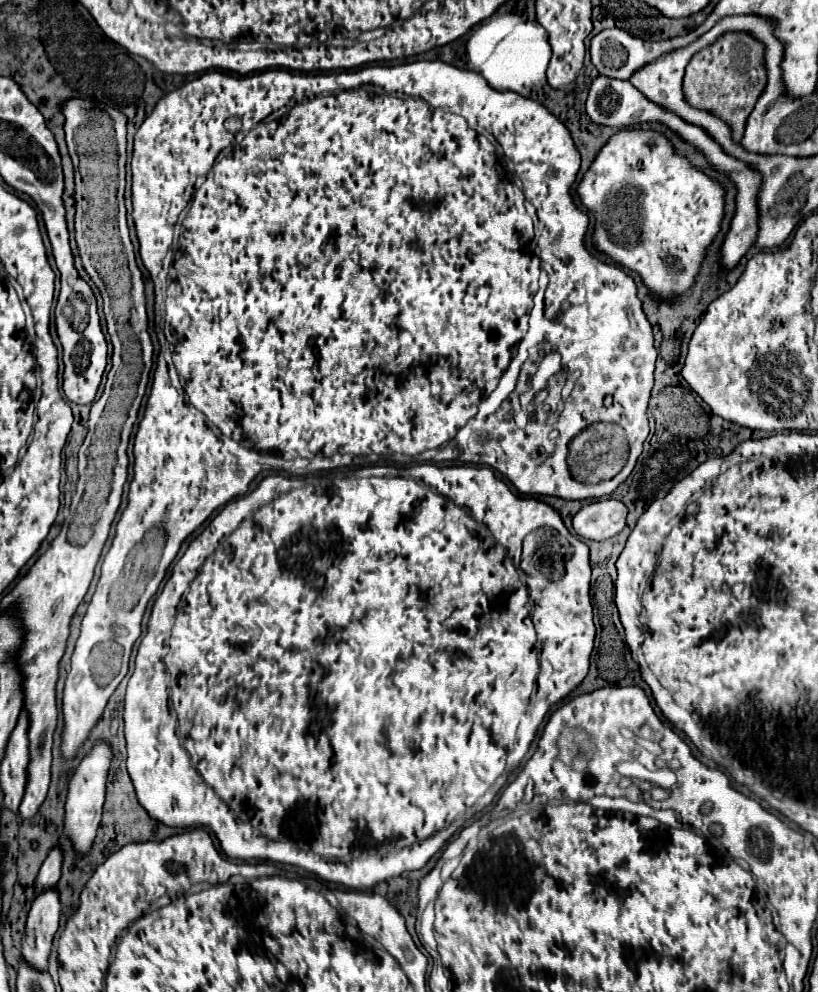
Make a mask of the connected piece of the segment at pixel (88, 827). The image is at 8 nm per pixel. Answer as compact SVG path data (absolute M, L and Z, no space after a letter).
M98 739L94 743L94 747L90 749L90 753L86 753L82 757L82 761L78 763L70 785L68 785L68 799L66 799L66 835L74 841L74 847L84 855L88 853L94 837L96 837L96 829L100 825L100 815L102 815L102 803L104 803L104 795L106 795L106 779L108 779L108 771L114 759L114 751L110 741L106 739Z

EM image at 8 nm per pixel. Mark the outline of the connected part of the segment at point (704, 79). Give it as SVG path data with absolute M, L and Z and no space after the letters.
M724 33L720 41L714 41L712 45L708 45L708 49L700 49L700 53L690 59L684 75L686 99L694 107L720 115L732 127L734 139L738 141L744 133L748 113L752 113L760 93L764 93L766 65L762 45L762 41L752 39L752 33Z

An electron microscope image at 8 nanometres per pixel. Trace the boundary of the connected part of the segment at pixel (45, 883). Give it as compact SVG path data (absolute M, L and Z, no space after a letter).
M54 845L52 851L48 853L40 873L38 873L38 879L36 879L36 893L48 889L50 885L56 885L56 881L60 879L62 875L62 861L64 861L64 851L60 845Z

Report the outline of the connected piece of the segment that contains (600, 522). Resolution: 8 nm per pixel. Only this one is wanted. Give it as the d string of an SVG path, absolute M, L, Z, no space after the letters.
M598 499L594 503L584 505L572 519L576 533L582 539L604 541L616 537L626 525L628 509L618 499Z

